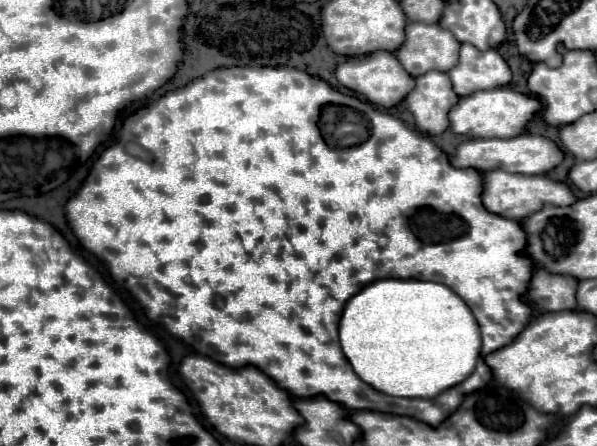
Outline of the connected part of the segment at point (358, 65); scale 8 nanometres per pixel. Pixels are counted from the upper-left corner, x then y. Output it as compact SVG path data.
M373 52L361 57L350 58L343 64L337 64L335 78L345 88L365 96L371 104L381 106L381 108L391 108L391 106L399 104L403 100L403 96L407 96L407 92L415 86L415 80L407 72L403 72L403 66L399 64L399 60L395 60L395 56L391 52Z

